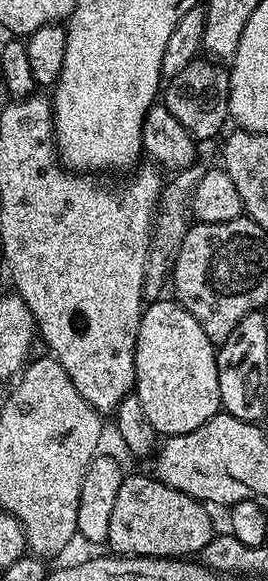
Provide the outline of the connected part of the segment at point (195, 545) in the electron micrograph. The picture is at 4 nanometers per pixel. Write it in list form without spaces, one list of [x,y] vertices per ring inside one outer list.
[[[152,474],[146,476],[126,475],[119,486],[115,506],[111,510],[111,530],[107,541],[108,547],[118,556],[174,556],[180,558],[196,557],[211,542],[215,535],[213,520],[209,517],[210,509],[202,501],[191,498]]]

